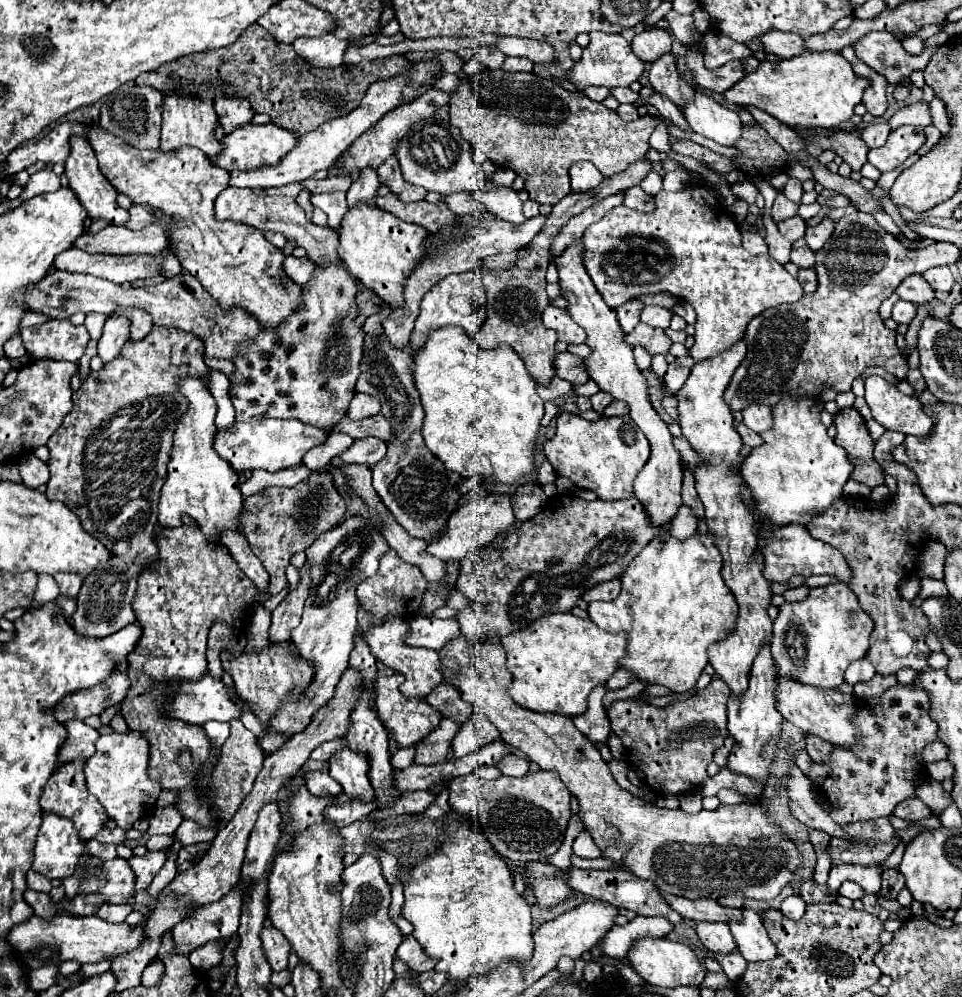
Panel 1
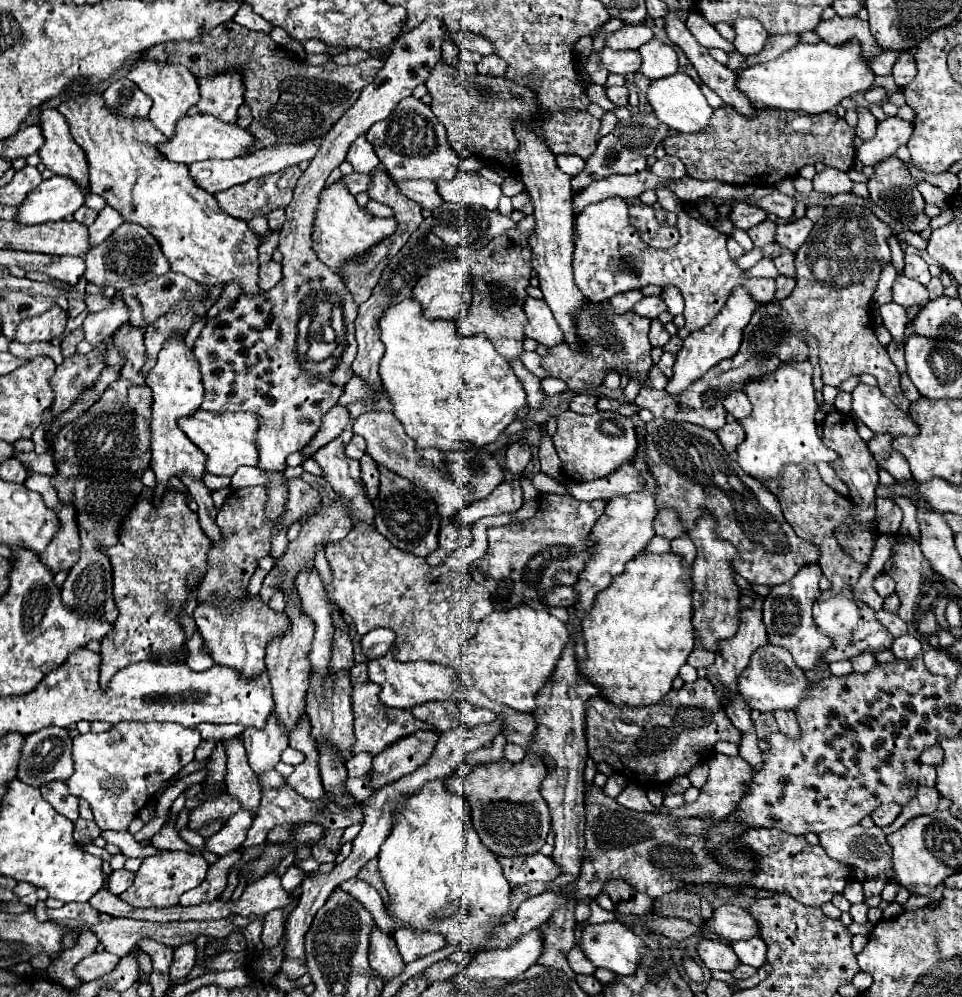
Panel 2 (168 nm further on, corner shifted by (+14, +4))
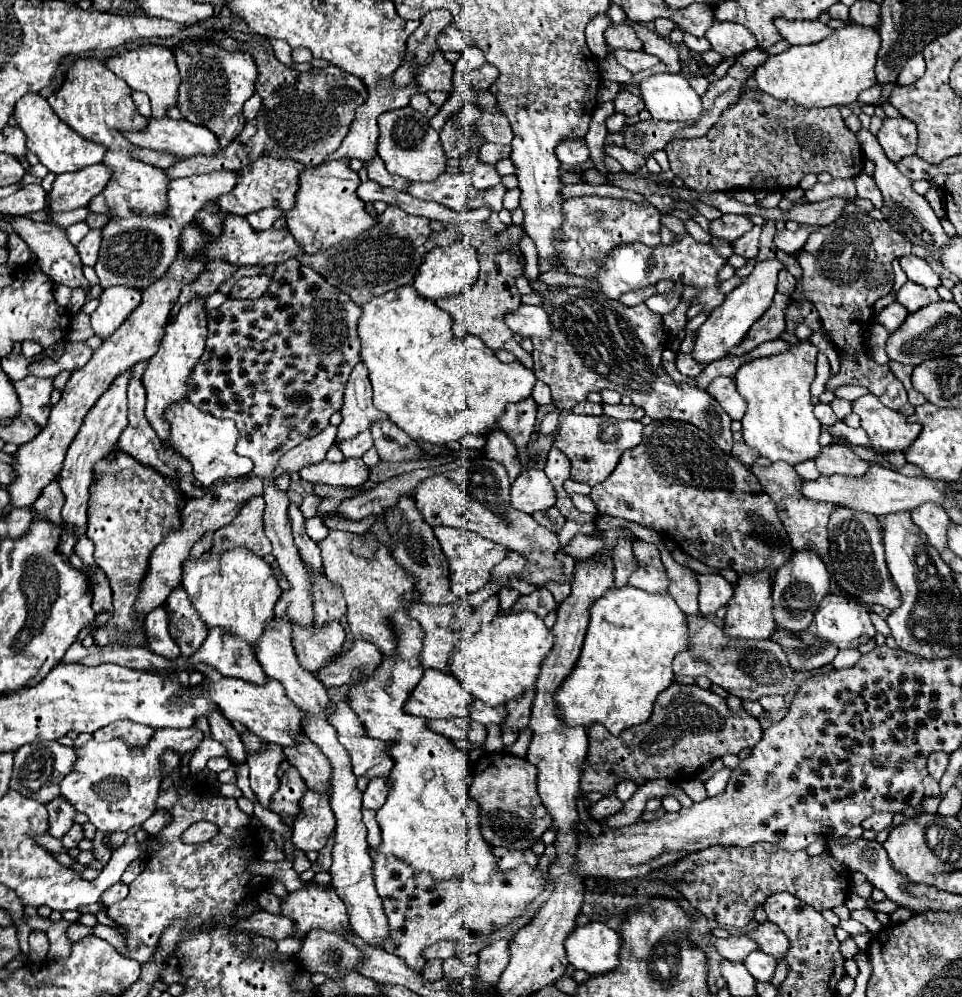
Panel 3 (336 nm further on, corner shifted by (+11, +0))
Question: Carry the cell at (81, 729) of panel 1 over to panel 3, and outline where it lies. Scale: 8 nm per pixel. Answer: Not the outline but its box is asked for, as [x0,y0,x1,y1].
[9,741,77,803]

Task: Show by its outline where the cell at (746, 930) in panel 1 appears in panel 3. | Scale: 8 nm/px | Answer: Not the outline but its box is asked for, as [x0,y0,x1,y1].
[745,951,777,981]

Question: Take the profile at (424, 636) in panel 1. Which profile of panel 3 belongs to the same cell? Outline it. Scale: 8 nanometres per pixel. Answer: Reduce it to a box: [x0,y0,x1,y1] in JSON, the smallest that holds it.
[317,641,383,687]

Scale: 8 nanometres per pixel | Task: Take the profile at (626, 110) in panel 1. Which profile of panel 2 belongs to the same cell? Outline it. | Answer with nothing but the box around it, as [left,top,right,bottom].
[597,111,617,140]

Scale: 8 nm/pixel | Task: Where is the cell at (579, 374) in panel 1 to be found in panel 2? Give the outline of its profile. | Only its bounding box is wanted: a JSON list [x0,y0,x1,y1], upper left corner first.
[520,351,548,379]

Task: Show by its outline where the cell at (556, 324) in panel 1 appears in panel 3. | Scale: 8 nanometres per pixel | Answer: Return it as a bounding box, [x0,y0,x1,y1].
[505,305,551,339]

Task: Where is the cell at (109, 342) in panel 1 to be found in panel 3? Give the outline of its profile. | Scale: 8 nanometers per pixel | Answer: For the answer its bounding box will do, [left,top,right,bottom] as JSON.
[91,287,141,341]

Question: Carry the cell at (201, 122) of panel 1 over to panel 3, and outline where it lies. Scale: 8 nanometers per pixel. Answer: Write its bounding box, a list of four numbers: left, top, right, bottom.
[107,45,181,119]

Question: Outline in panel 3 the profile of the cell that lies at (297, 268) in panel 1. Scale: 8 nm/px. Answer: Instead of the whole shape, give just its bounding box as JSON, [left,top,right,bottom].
[229,275,271,299]

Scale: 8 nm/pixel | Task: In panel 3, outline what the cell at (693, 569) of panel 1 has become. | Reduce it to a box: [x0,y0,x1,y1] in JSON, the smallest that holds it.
[555,583,687,735]

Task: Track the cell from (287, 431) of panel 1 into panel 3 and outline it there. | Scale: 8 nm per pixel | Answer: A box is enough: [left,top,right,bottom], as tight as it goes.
[165,401,253,487]

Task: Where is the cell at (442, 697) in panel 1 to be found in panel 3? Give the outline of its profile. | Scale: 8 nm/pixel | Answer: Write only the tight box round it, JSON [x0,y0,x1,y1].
[429,717,469,739]

